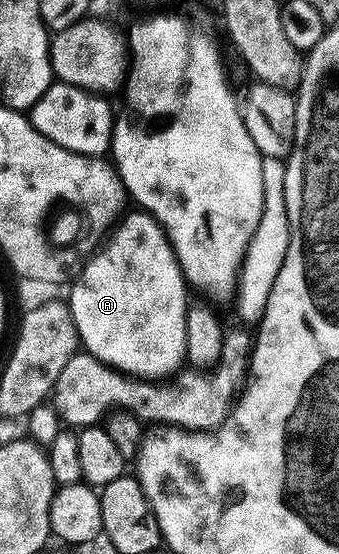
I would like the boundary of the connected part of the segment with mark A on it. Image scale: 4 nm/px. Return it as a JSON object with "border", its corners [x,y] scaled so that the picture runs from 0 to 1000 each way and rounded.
{"border":[[[372,381],[295,442],[301,448],[289,455],[283,449],[248,471],[233,496],[212,507],[215,522],[198,547],[236,619],[265,643],[283,643],[307,657],[386,679],[481,682],[513,673],[534,661],[534,650],[549,648],[546,561],[558,558],[563,542],[546,536],[552,507],[522,478],[522,460],[487,426],[487,413],[437,383],[401,381]]]}

